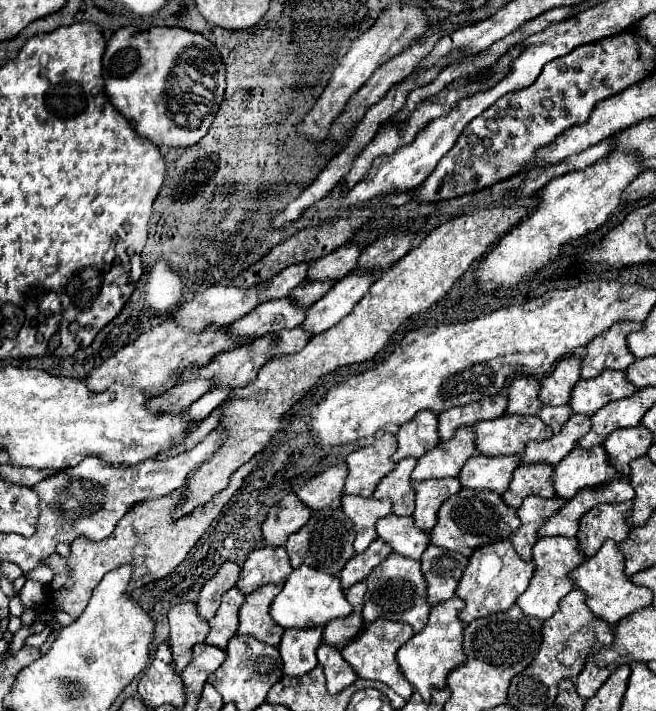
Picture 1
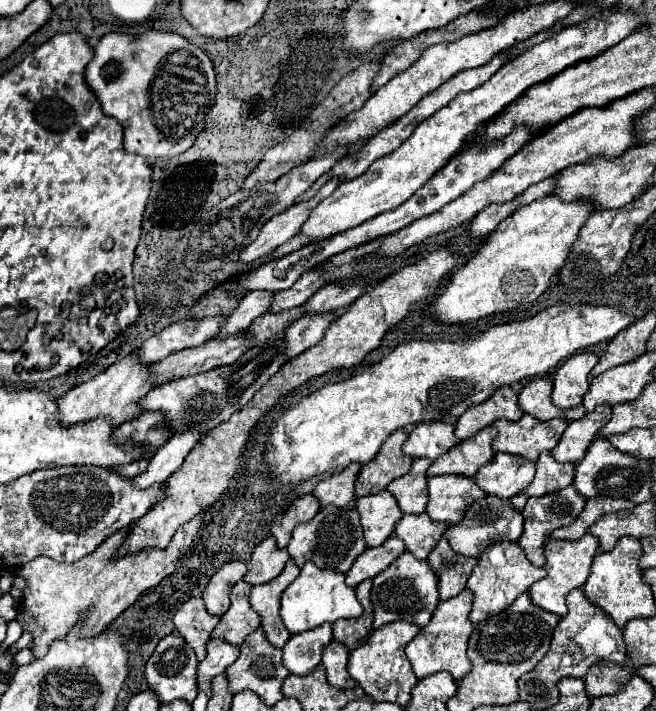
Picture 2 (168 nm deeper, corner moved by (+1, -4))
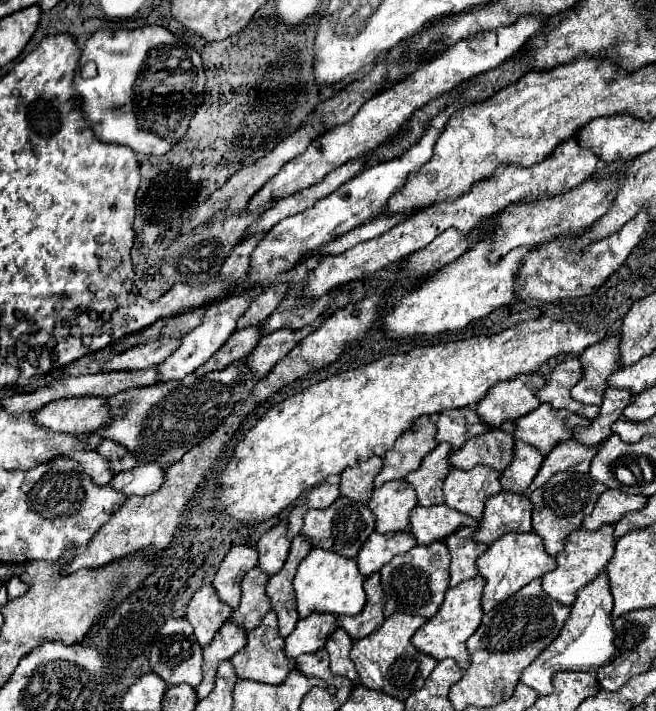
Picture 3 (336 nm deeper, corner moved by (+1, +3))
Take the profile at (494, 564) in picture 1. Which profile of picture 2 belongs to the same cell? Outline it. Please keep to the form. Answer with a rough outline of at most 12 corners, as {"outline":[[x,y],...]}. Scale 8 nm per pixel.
{"outline":[[517,542],[481,552],[467,580],[469,620],[503,612],[545,568]]}

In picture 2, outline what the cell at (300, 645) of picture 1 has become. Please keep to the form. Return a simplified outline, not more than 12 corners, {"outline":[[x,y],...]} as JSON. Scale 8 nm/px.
{"outline":[[331,626],[293,634],[283,646],[283,664],[303,676],[321,664]]}

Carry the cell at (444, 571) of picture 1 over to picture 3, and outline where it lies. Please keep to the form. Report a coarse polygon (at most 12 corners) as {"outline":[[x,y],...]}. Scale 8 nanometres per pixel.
{"outline":[[475,527],[445,539],[451,551],[451,587],[477,577],[475,561],[487,545],[473,541]]}

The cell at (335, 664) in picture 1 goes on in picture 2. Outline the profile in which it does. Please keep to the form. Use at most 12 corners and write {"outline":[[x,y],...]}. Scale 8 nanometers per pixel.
{"outline":[[335,640],[323,650],[333,688],[357,684],[347,672],[349,650]]}

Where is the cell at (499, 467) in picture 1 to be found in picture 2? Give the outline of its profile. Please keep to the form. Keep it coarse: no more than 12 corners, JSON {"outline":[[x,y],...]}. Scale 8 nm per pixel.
{"outline":[[497,452],[473,480],[485,494],[511,498],[535,476],[533,462]]}

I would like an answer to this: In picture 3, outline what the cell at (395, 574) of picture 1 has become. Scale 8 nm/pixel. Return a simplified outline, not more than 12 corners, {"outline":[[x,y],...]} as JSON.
{"outline":[[443,541],[381,569],[385,617],[431,619],[449,587]]}

